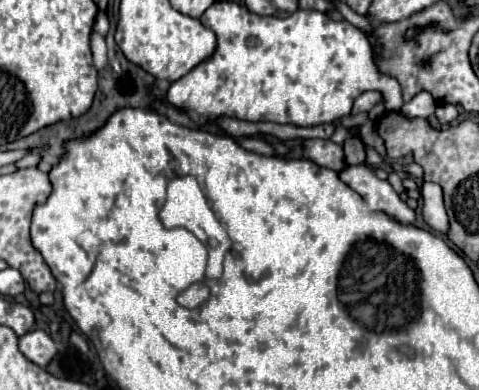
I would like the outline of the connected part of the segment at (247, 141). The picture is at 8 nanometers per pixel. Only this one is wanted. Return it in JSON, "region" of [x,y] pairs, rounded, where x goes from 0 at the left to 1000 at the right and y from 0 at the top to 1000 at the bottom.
{"region":[[[507,354],[499,369],[511,385],[537,390],[537,395],[553,395],[553,400],[570,400],[574,395],[574,379],[557,359],[549,359],[549,354]]]}

